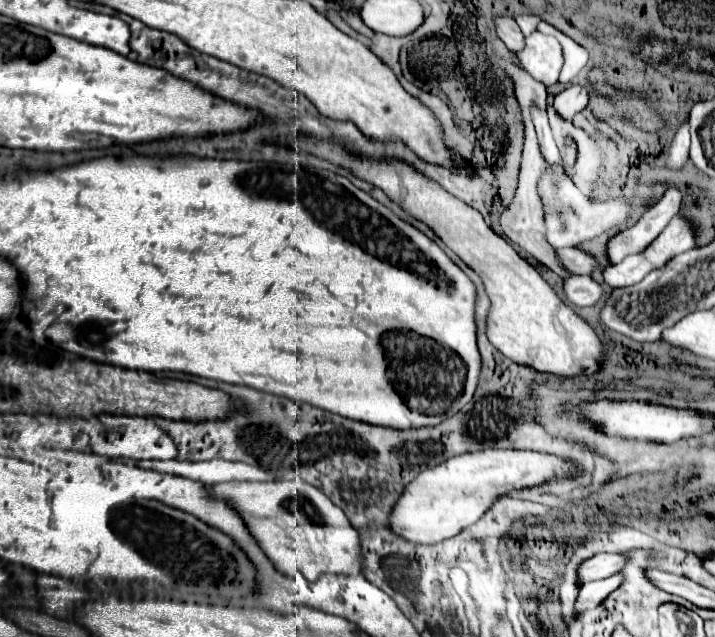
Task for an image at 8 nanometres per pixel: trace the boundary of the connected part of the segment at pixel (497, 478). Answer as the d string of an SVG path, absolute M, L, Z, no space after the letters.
M480 450L480 452L470 452L470 454L460 454L454 458L448 458L440 466L434 466L430 470L420 472L404 490L400 500L396 502L392 514L390 514L390 530L396 532L398 536L416 542L416 544L436 544L442 542L450 536L456 536L460 530L472 526L478 522L486 510L496 502L496 498L508 494L510 490L522 490L530 486L542 486L558 478L576 478L580 474L580 468L554 454L542 454L534 450Z

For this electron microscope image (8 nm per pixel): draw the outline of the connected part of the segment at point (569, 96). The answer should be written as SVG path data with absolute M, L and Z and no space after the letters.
M570 86L564 92L560 92L554 98L554 108L558 114L562 114L566 120L572 120L576 112L584 110L588 104L588 88L586 86Z

